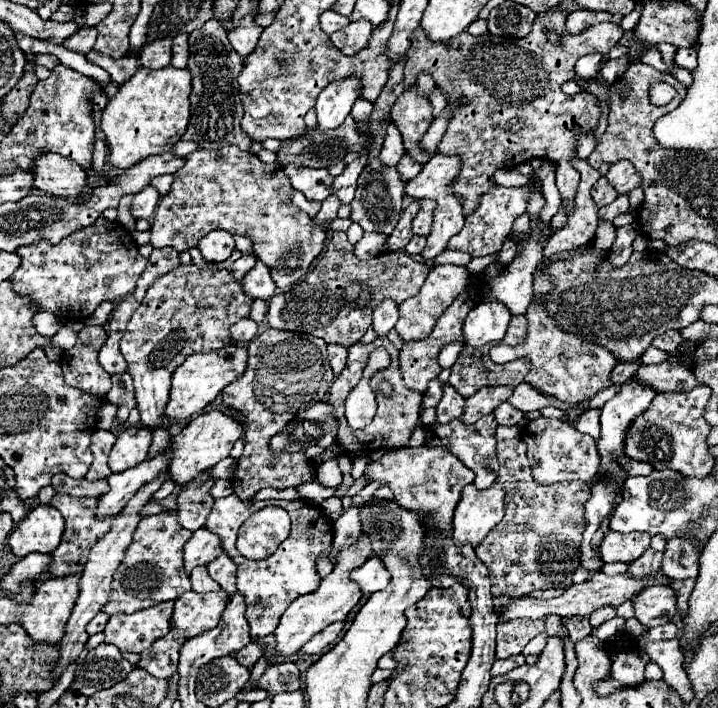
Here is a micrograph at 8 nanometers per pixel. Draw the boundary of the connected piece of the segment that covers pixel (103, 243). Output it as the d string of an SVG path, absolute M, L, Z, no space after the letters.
M105 217L67 235L57 245L41 239L39 243L19 247L17 253L21 265L11 277L13 291L29 297L39 311L49 311L63 323L85 321L101 301L119 301L129 295L147 263L147 259L139 255L131 233L117 221L107 221Z

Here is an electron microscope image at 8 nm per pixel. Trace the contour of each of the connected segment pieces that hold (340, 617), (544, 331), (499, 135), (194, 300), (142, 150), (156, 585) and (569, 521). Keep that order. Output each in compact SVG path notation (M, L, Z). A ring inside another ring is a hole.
M361 535L353 547L347 547L339 553L333 573L327 575L325 579L321 579L321 585L319 585L317 591L301 595L299 599L295 599L287 607L287 611L283 613L283 617L279 621L279 627L273 633L273 637L275 637L275 657L289 657L289 655L297 653L315 633L323 631L327 625L331 625L335 621L345 621L347 619L347 613L361 599L361 589L349 579L349 573L355 567L363 565L363 561L369 559L371 555L373 555L371 543L369 543L367 535Z
M533 297L533 303L527 309L525 317L529 321L529 331L527 331L525 343L521 343L517 347L505 347L505 349L503 349L503 343L497 343L489 351L491 359L495 363L507 363L507 361L513 361L513 359L519 359L519 357L531 359L531 371L525 377L525 381L529 385L533 385L535 389L539 389L541 393L555 395L557 399L565 401L569 405L567 413L571 417L579 415L583 411L581 403L585 399L595 395L599 389L611 385L609 373L615 367L617 359L605 347L593 345L593 343L589 343L589 341L585 341L585 339L581 339L573 333L563 333L553 323L553 319L547 315L543 303L537 297Z
M553 9L545 17L537 17L531 27L531 35L523 39L503 39L491 33L475 37L463 31L455 39L449 39L447 43L431 43L427 41L421 29L413 31L405 63L405 81L403 81L405 89L415 85L419 73L425 71L433 77L435 87L445 95L447 103L463 101L459 107L455 107L455 115L451 117L451 123L437 149L445 155L457 153L463 157L463 169L455 179L455 193L463 197L465 215L469 215L477 207L479 197L489 189L489 181L493 181L495 169L511 169L519 163L529 161L531 157L555 163L557 187L561 189L561 197L567 203L567 213L573 211L573 197L579 185L579 171L573 167L573 159L577 157L577 137L581 133L593 133L597 129L601 107L595 95L587 91L579 91L577 95L565 95L561 91L561 85L573 77L573 65L580 57L590 53L601 53L603 59L607 59L611 47L621 39L623 31L619 25L613 23L595 23L579 35L571 35L565 31L565 17L567 13L559 9ZM547 29L557 31L563 39L563 45L559 47L551 45L545 37Z
M181 263L151 283L119 343L133 377L141 423L153 431L149 455L157 455L169 445L163 409L169 399L171 373L193 353L211 353L231 345L229 327L247 317L251 305L253 299L243 291L243 279L235 279L231 269L219 269L217 263L205 263L205 267Z
M139 67L137 73L121 85L119 93L109 99L103 109L101 129L109 143L109 161L113 167L129 169L149 155L167 153L173 143L177 143L189 123L189 93L191 93L191 73L177 67L145 69Z
M163 511L159 515L151 515L139 521L133 541L125 551L123 561L119 563L113 575L113 587L109 593L109 601L101 611L107 615L115 613L133 613L139 609L153 607L161 601L173 601L191 589L191 581L183 571L183 545L193 533L183 529L177 523L173 511Z
M521 437L497 441L497 459L499 471L497 481L505 491L505 517L497 523L483 543L475 549L477 557L489 567L491 571L491 593L501 593L507 597L527 595L535 589L549 589L549 587L567 587L571 585L571 575L579 567L579 545L581 545L581 531L583 531L583 511L585 501L589 497L589 485L583 481L563 481L541 485L535 483L531 475L531 467L525 455L525 443Z

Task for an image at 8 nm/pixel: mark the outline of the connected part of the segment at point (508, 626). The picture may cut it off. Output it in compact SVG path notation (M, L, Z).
M511 619L497 625L497 659L519 655L523 647L539 633L545 633L543 621Z

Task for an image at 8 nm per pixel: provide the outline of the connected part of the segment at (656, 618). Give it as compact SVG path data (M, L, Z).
M651 585L633 597L635 617L647 627L667 623L675 613L675 591L669 585Z

